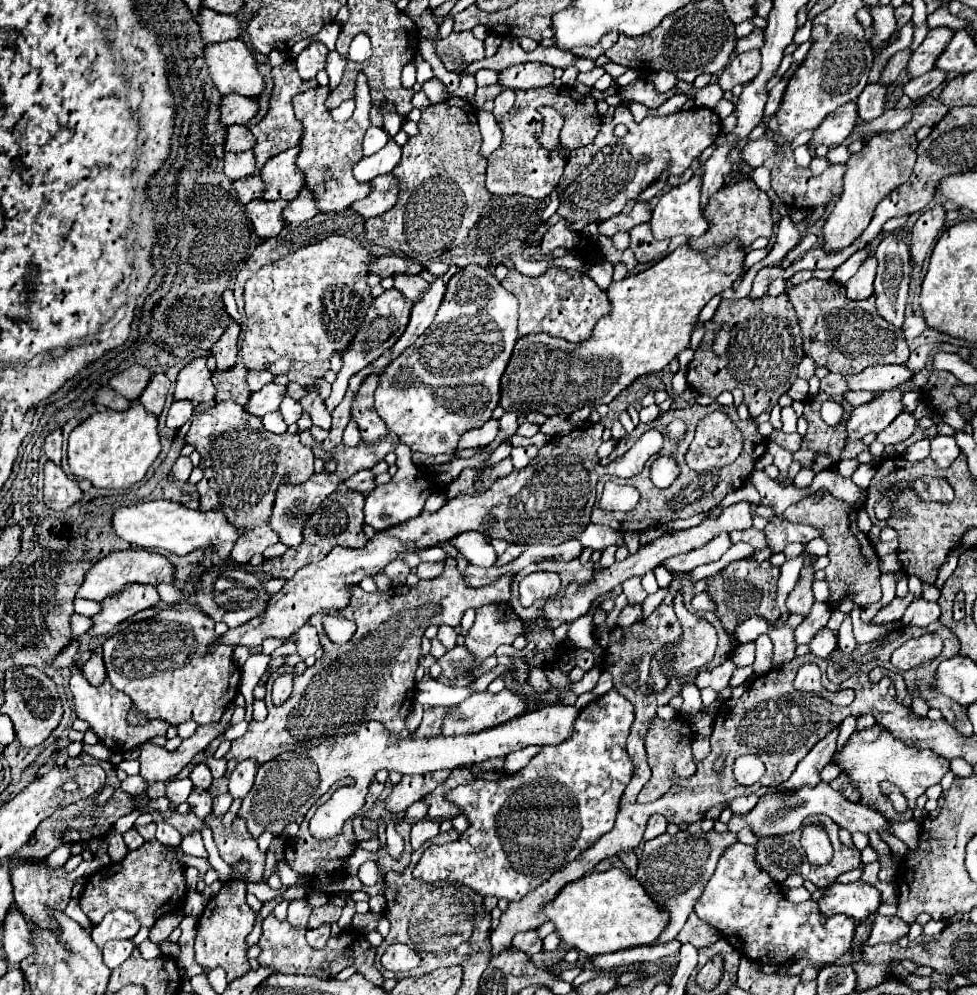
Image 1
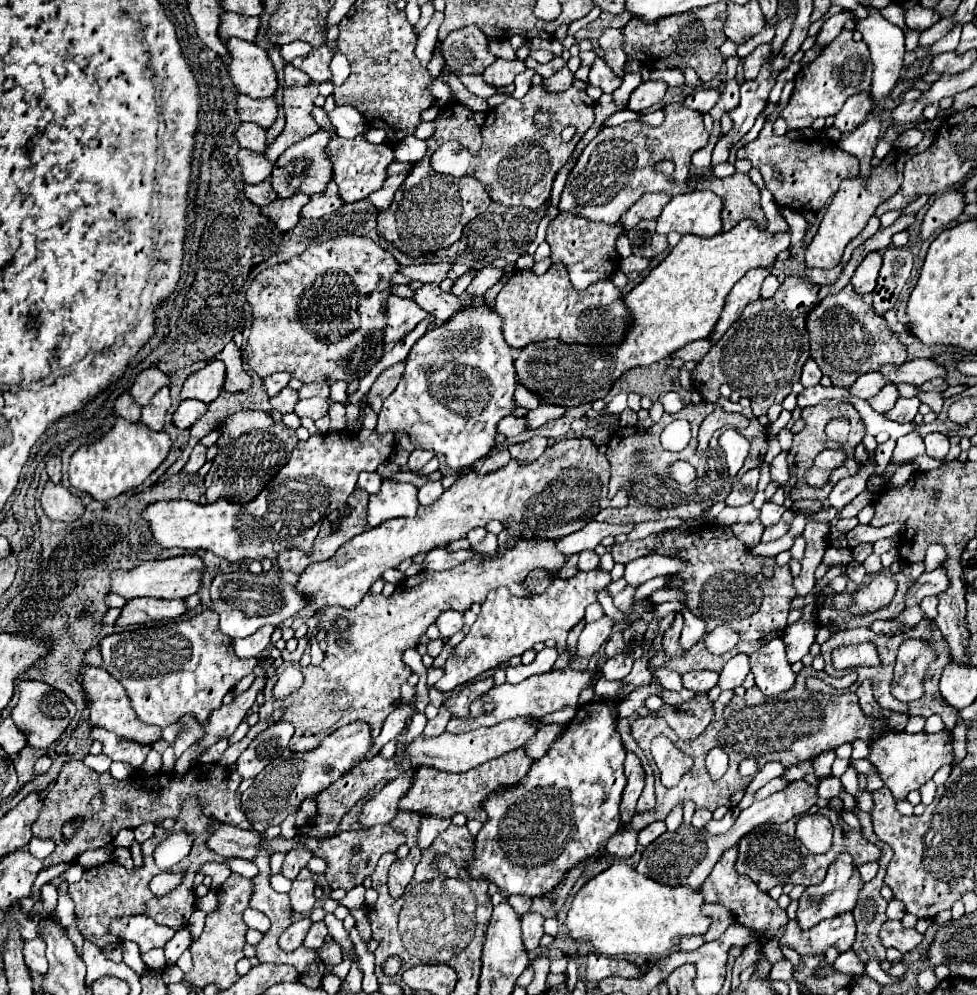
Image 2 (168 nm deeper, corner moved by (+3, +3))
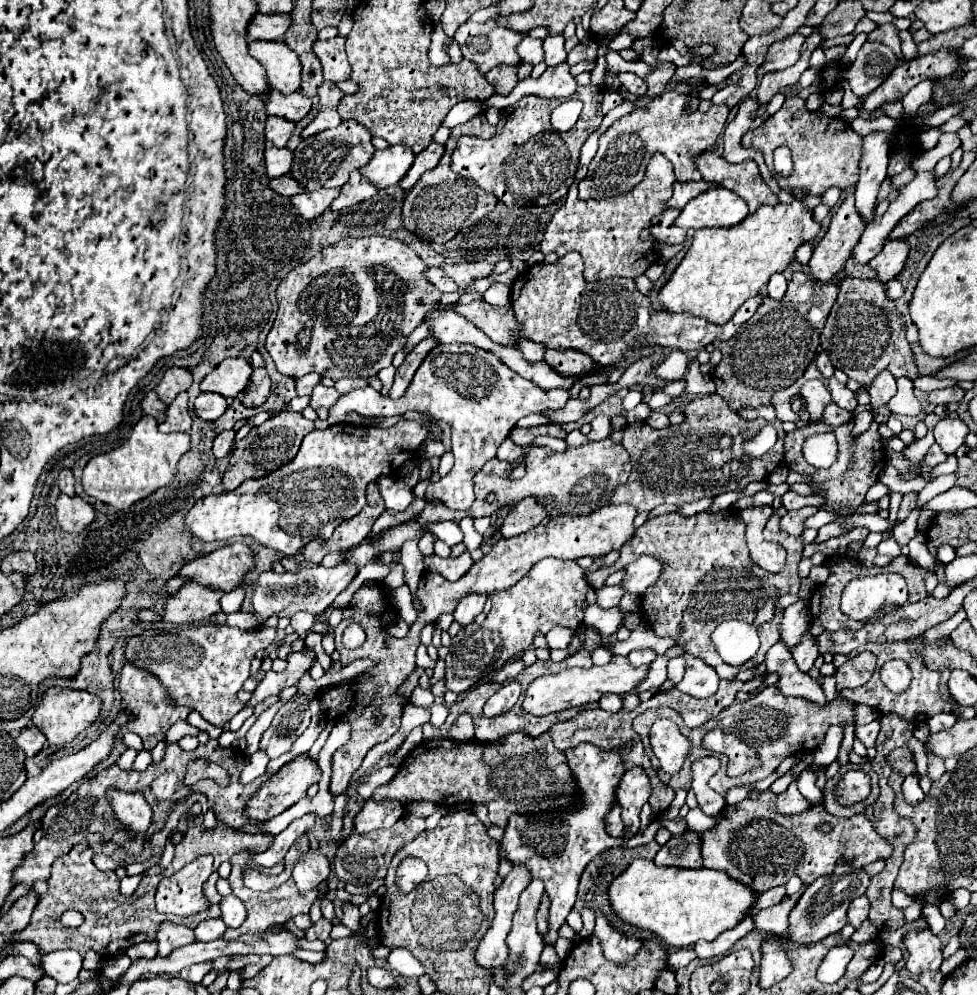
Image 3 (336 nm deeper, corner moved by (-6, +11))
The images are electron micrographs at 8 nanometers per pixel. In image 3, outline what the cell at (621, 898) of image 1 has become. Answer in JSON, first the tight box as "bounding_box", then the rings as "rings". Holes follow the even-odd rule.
{"bounding_box":[609,860,755,948],"rings":[[[633,860],[609,884],[609,902],[613,912],[629,926],[653,932],[661,942],[675,948],[687,948],[697,940],[715,940],[721,932],[735,928],[755,900],[755,892],[711,868],[681,870],[655,866],[653,860]]]}

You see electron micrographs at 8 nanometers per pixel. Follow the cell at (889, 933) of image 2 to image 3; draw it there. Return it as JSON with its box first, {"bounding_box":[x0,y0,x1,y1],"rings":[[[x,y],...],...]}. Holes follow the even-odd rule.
{"bounding_box":[903,930,943,974],"rings":[[[909,930],[905,936],[903,936],[903,944],[909,952],[909,958],[907,958],[907,970],[911,974],[921,974],[925,970],[939,970],[941,962],[943,962],[943,956],[941,956],[941,942],[939,938],[929,930]]]}

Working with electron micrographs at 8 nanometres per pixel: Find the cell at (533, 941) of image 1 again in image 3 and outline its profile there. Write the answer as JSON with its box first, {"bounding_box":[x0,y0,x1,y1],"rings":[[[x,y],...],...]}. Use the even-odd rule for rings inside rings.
{"bounding_box":[537,894,549,936],"rings":[[[547,894],[543,896],[539,912],[537,912],[537,930],[541,936],[549,930],[549,896]]]}

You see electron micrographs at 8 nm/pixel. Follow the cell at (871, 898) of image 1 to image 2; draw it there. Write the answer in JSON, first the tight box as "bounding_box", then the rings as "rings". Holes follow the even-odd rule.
{"bounding_box":[796,854,864,930],"rings":[[[850,854],[838,856],[830,864],[824,882],[816,884],[816,886],[808,886],[804,890],[804,894],[800,896],[800,900],[798,900],[798,912],[796,912],[798,926],[802,930],[810,930],[810,928],[814,928],[818,922],[822,922],[826,918],[834,918],[834,916],[842,914],[842,912],[850,912],[856,906],[858,892],[860,892],[862,886],[864,886],[864,882],[860,880],[858,868],[852,864],[852,856]]]}

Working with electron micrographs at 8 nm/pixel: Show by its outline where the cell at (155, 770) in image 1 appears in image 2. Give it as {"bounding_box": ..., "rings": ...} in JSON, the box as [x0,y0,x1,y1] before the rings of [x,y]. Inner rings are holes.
{"bounding_box":[200,674,268,750],"rings":[[[268,674],[256,676],[256,680],[252,682],[252,686],[250,686],[246,692],[234,696],[234,702],[232,702],[232,704],[222,706],[222,708],[218,708],[218,710],[212,712],[208,724],[204,726],[206,736],[200,740],[200,742],[202,742],[202,750],[206,750],[208,746],[216,744],[218,740],[230,738],[230,736],[234,734],[234,730],[238,728],[238,724],[244,720],[246,712],[248,712],[248,710],[252,708],[252,704],[256,702],[256,696],[264,690],[266,678],[268,678]]]}

